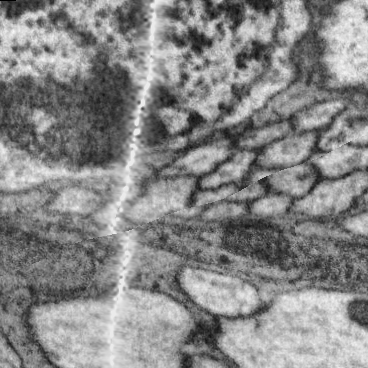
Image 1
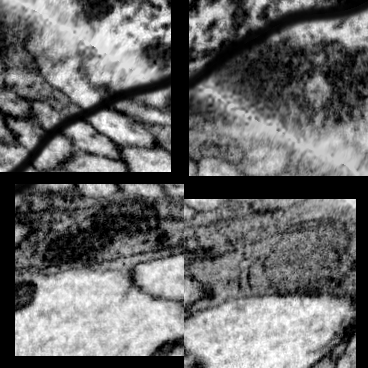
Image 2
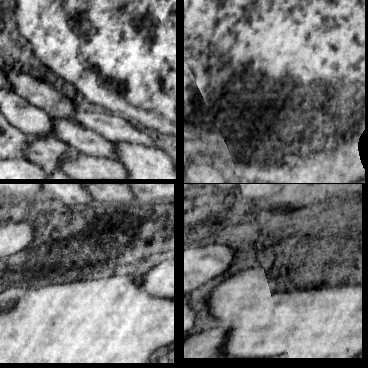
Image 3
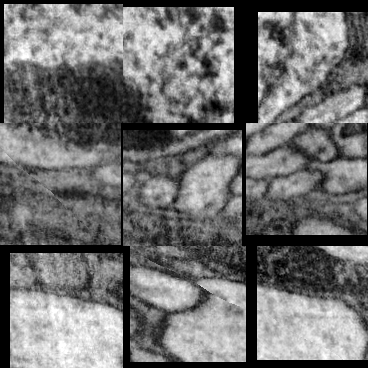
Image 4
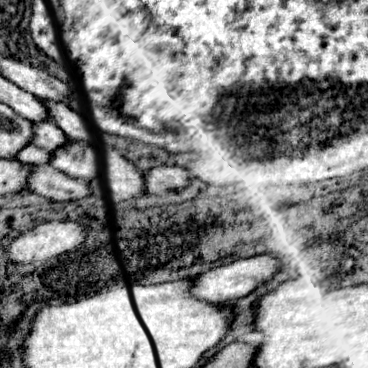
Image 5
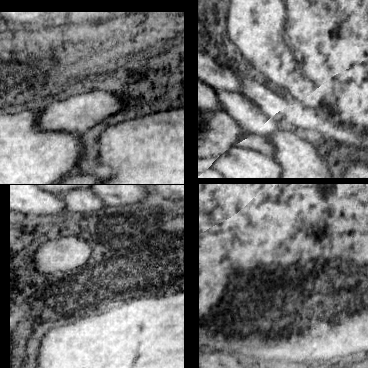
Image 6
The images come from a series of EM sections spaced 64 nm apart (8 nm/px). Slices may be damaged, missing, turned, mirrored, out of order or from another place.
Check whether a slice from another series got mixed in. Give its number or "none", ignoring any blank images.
none

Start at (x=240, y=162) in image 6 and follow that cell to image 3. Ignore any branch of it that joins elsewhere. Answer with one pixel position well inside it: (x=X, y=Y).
(x=86, y=169)

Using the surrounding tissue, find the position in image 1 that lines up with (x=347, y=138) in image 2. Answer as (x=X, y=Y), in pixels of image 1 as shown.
(x=13, y=163)

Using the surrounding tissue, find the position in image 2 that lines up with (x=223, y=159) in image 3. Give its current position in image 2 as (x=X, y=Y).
(x=223, y=151)

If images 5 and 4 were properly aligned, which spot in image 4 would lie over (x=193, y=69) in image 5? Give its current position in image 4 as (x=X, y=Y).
(x=145, y=58)

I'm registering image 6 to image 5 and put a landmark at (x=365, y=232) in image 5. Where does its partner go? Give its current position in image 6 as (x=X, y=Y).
(x=175, y=56)

